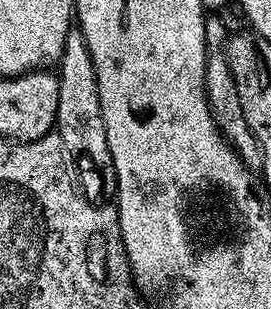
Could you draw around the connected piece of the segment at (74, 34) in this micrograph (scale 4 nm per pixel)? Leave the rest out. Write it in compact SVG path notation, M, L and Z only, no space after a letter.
M71 29L65 38L63 54L55 74L59 81L59 109L57 110L56 134L60 135L65 144L66 152L82 151L87 162L93 166L95 174L101 178L101 187L109 194L116 196L117 178L115 165L111 157L111 149L107 145L107 129L103 125L103 113L99 105L97 82L93 62L89 56L87 45L83 41L80 31Z

